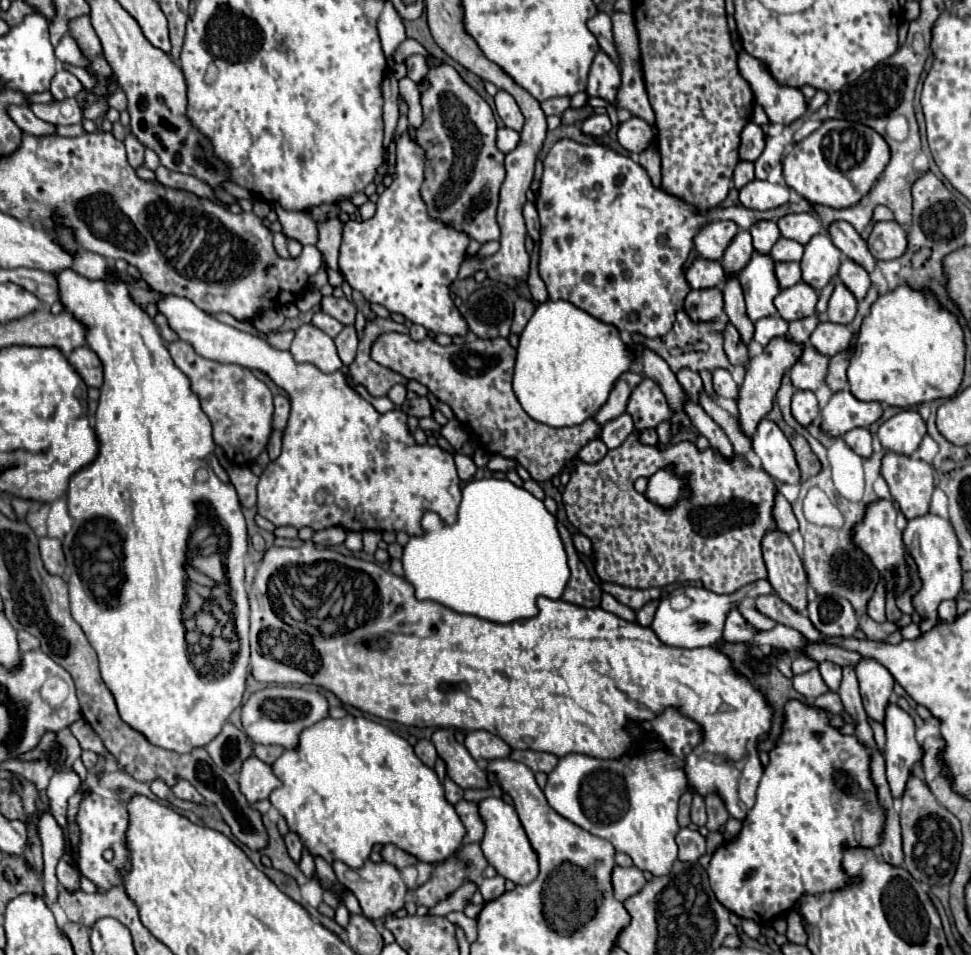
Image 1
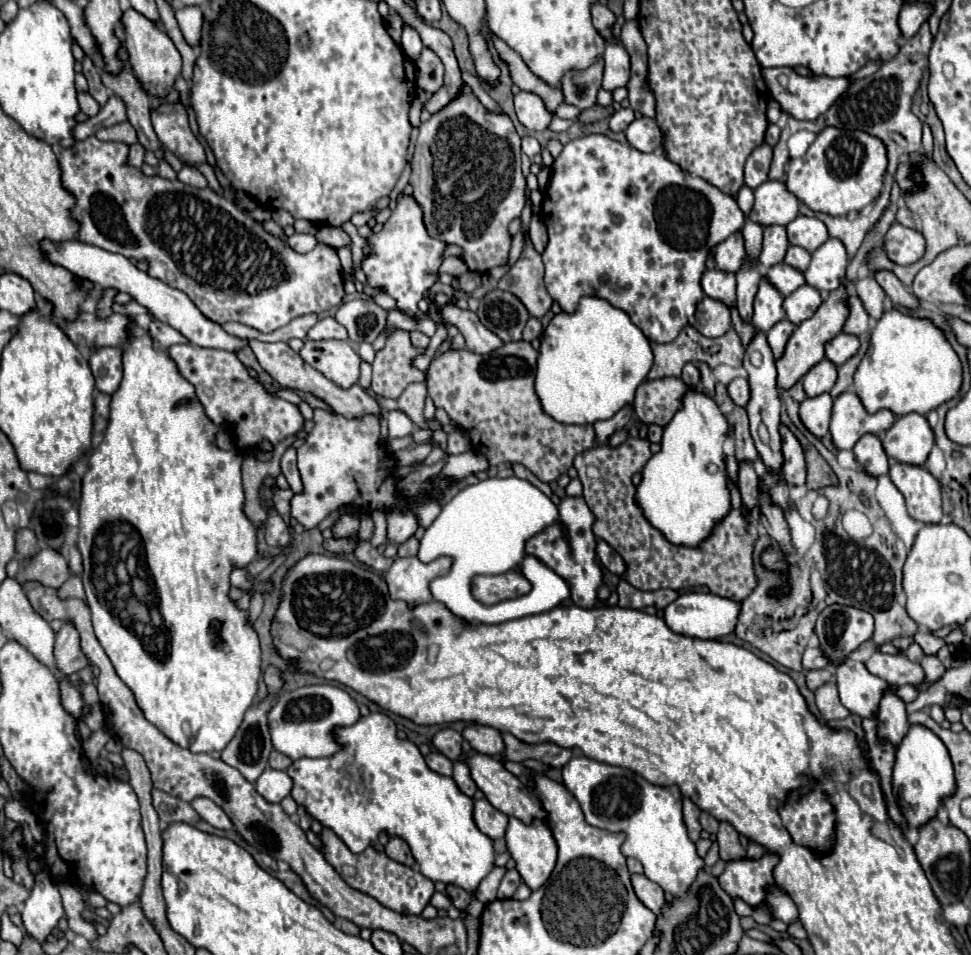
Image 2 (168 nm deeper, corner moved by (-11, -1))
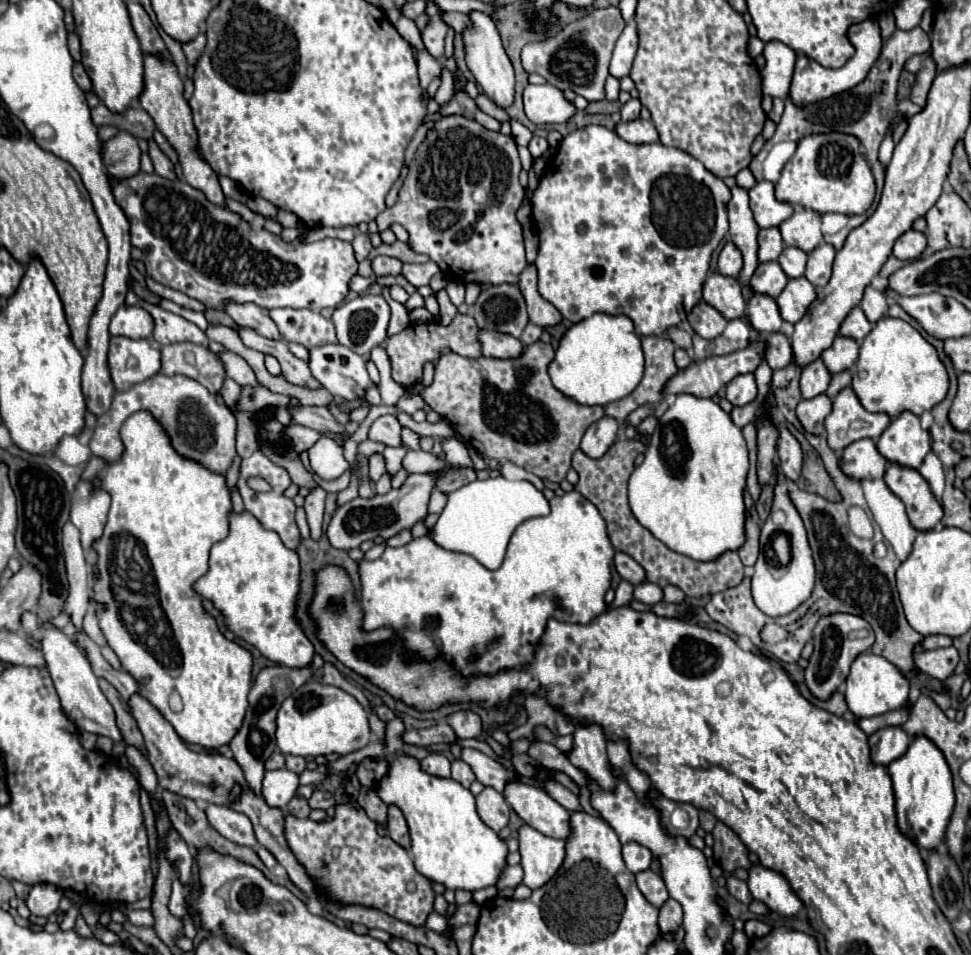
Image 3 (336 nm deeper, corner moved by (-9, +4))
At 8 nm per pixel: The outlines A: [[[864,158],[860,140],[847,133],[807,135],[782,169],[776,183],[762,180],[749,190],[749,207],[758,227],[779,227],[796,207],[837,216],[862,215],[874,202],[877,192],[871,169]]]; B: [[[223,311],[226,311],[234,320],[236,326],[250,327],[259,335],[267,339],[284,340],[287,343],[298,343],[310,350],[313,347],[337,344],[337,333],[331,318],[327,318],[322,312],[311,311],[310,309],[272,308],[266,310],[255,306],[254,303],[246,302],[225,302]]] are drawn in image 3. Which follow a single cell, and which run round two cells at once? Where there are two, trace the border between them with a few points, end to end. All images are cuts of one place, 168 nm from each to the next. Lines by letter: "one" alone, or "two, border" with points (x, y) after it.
A: two, border (775, 183), (774, 195), (779, 200), (789, 202), (795, 207)
B: two, border (263, 309), (275, 324), (282, 339)

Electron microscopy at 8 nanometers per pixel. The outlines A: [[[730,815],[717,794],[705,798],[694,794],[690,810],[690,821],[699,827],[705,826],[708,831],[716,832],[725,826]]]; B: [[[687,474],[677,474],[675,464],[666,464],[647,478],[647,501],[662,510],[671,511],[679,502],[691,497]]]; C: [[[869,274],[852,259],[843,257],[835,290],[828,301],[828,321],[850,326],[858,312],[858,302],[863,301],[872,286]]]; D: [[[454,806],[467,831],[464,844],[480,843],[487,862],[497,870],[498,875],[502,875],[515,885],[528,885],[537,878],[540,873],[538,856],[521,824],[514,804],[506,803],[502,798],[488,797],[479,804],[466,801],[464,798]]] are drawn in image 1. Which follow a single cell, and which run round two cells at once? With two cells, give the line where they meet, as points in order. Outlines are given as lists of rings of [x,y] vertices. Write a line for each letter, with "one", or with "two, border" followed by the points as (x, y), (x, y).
A: two, border (704, 798), (707, 816), (705, 825)
B: one
C: two, border (837, 280), (848, 290), (858, 301)
D: two, border (478, 804), (478, 812), (485, 825), (480, 842)

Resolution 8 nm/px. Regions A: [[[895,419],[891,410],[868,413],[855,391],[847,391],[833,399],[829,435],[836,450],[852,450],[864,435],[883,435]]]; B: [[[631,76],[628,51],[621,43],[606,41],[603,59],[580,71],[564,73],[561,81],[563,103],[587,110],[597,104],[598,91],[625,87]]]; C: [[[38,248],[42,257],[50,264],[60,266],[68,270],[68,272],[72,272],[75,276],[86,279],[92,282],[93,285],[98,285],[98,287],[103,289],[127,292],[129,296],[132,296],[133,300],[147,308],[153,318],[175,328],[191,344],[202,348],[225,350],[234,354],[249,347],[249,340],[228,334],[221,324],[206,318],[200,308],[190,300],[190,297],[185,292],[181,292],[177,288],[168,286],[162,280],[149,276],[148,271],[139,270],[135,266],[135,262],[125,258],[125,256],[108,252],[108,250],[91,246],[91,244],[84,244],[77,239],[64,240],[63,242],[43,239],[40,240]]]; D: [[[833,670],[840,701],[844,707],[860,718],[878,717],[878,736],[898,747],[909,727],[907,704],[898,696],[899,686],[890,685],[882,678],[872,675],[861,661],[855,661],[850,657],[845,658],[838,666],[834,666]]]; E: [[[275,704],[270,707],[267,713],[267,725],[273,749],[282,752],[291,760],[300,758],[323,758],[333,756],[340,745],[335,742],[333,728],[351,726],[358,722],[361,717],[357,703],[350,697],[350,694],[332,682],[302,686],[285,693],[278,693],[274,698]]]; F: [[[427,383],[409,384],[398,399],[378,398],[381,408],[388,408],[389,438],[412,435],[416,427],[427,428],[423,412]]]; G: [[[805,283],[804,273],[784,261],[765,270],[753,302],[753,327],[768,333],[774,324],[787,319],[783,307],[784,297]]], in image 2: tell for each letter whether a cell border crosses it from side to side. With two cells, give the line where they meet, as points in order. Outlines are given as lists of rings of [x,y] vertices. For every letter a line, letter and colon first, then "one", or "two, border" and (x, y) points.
A: one
B: two, border (603, 59), (602, 74), (601, 88)
C: one
D: two, border (891, 685), (881, 694), (876, 715)
E: one
F: two, border (390, 410), (395, 408), (401, 409), (415, 427)
G: two, border (765, 272), (767, 279), (784, 296)

